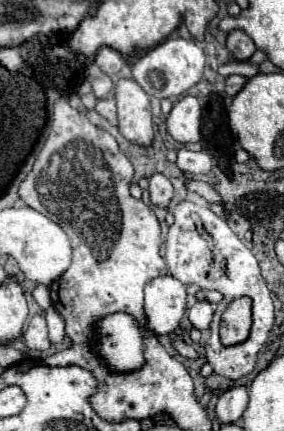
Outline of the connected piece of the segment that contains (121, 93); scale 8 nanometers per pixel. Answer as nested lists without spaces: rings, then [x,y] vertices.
[[[120,79],[114,87],[118,105],[118,129],[130,143],[150,147],[154,141],[150,97],[134,79]]]

